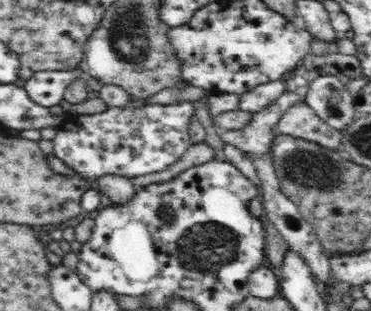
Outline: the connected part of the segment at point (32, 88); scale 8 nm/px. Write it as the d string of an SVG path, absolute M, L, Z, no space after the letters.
M75 70L73 73L35 72L31 79L26 81L25 89L36 103L49 107L55 106L61 103L64 91L75 76L87 78L87 75L79 70Z

